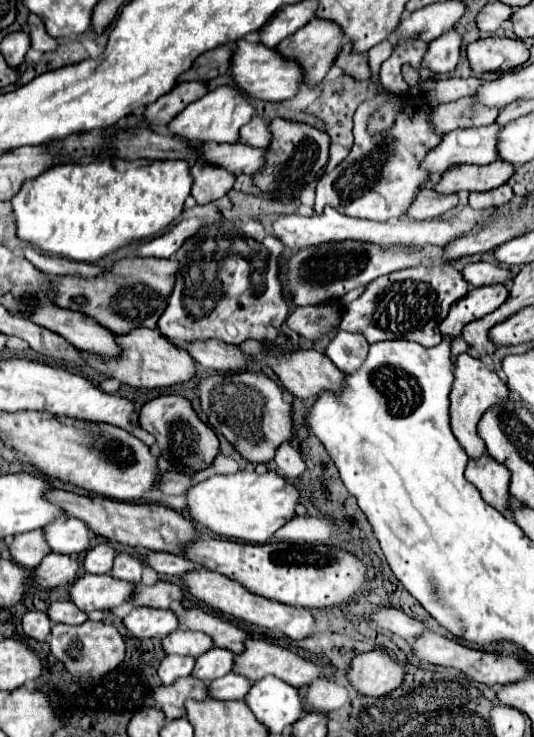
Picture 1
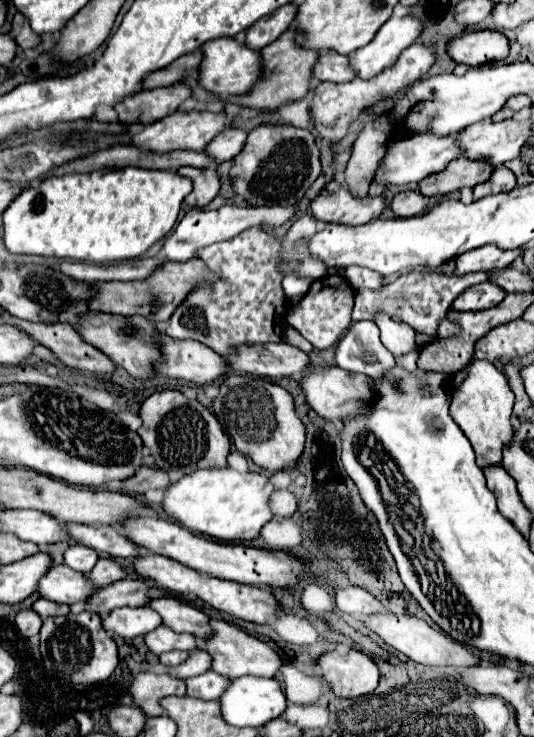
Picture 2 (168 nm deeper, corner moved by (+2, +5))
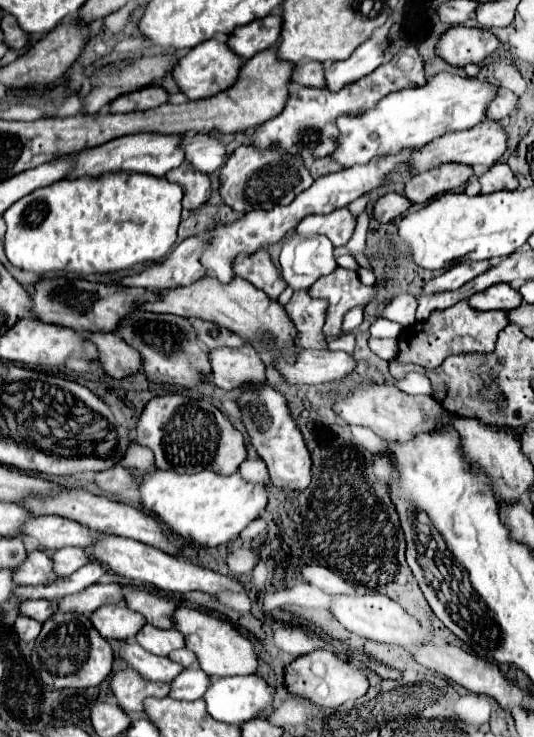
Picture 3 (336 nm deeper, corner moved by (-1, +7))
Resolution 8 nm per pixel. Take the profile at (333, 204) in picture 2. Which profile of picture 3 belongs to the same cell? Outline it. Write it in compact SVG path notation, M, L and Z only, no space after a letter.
M339 208L329 214L309 214L305 216L297 230L301 234L325 234L333 240L333 246L345 246L353 236L357 224L357 216L349 212L349 208Z

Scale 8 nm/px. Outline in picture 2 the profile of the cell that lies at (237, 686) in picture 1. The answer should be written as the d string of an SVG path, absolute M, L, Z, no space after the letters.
M208 670L200 676L186 680L186 696L200 698L200 700L218 700L220 694L226 690L228 682L230 682L228 678Z

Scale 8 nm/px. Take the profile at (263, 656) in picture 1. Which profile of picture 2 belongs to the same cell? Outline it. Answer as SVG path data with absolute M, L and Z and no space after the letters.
M210 620L210 628L212 628L212 636L206 638L204 648L210 656L212 656L212 670L218 672L220 676L226 678L240 678L240 676L268 676L272 678L276 674L276 670L282 666L280 656L262 640L248 636L242 628L228 624L224 620Z

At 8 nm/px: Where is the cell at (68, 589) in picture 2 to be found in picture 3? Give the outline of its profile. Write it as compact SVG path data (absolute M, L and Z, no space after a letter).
M31 550L27 560L17 568L17 584L21 586L45 586L57 578L53 560L41 550Z

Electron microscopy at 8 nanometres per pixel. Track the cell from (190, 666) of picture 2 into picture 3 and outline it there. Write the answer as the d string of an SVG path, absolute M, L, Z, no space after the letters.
M129 640L123 648L121 648L121 656L127 660L127 664L131 668L135 668L143 678L147 680L159 680L159 682L171 682L175 680L185 668L177 662L171 662L169 658L163 656L155 656L149 654L147 650L143 650L135 640Z

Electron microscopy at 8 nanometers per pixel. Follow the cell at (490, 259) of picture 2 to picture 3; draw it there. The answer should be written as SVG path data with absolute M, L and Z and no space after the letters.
M463 260L455 266L451 266L445 274L433 278L431 282L425 284L423 292L427 294L435 294L435 292L443 292L443 290L457 290L459 286L463 286L465 282L469 282L471 278L483 274L485 270L489 270L489 260Z

